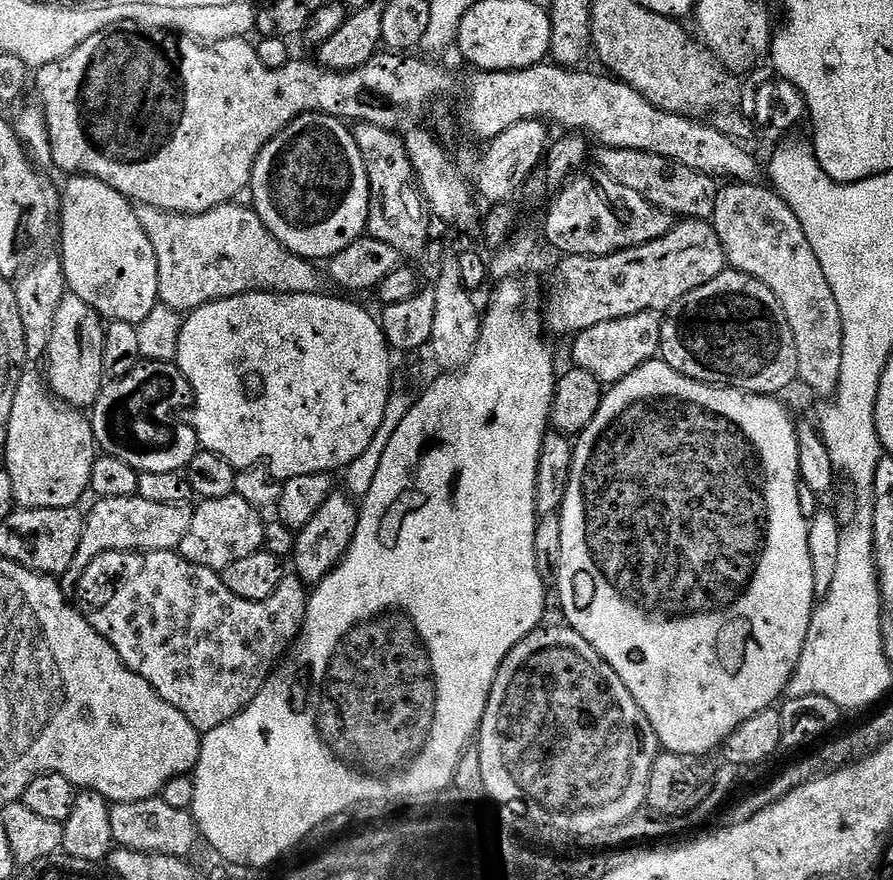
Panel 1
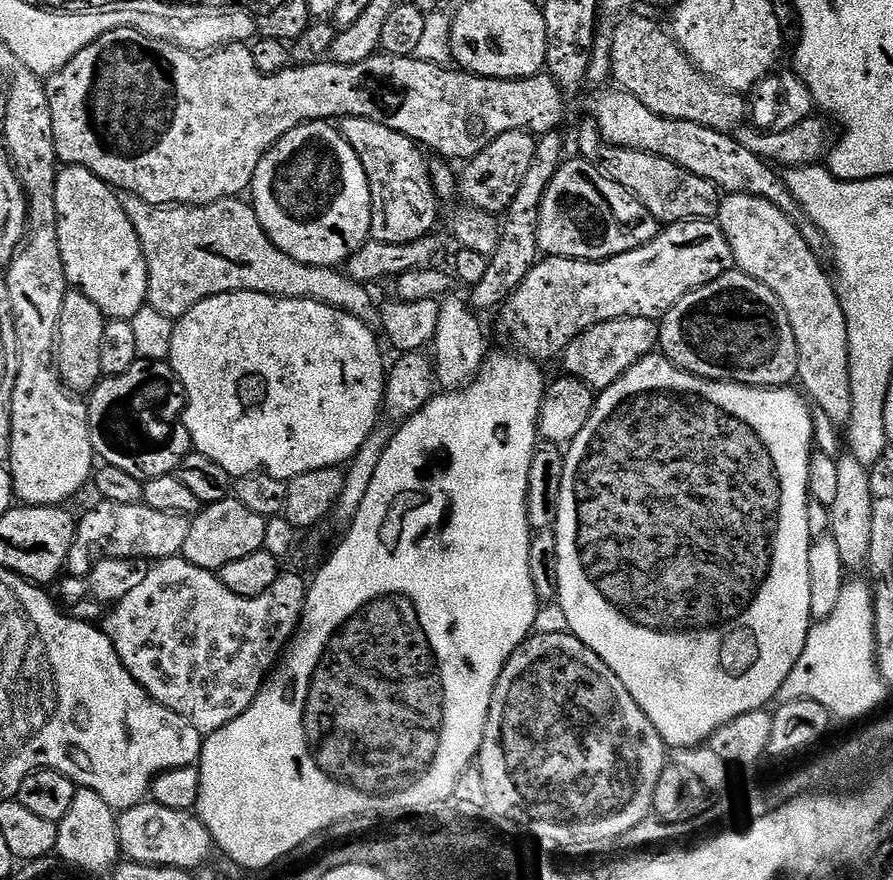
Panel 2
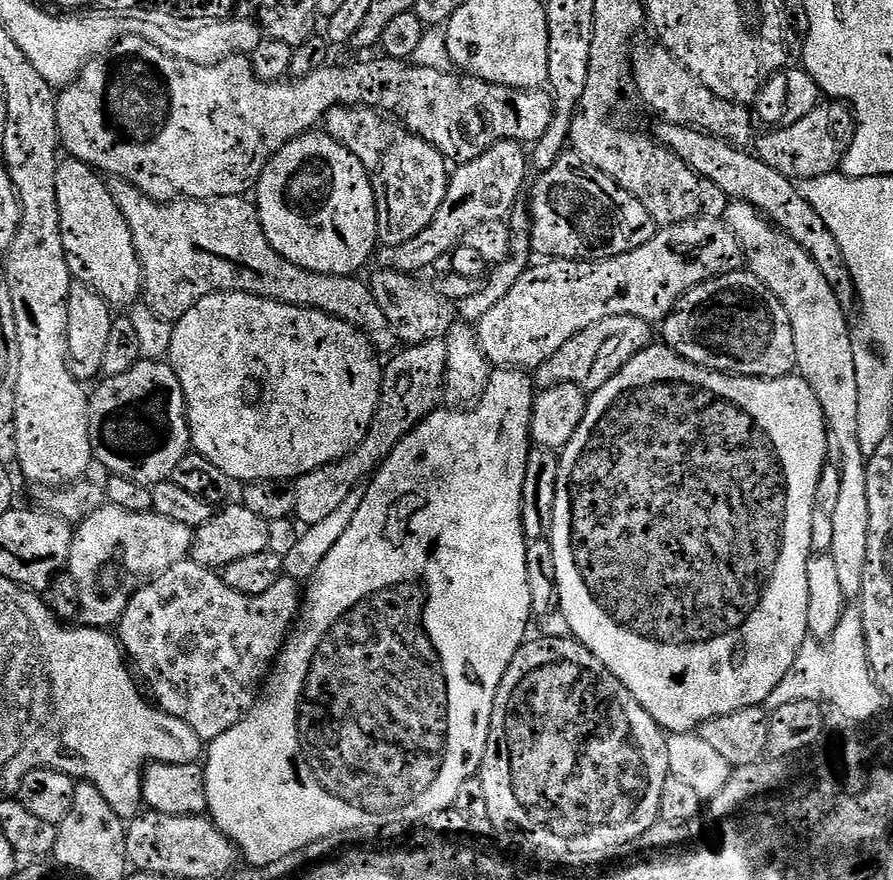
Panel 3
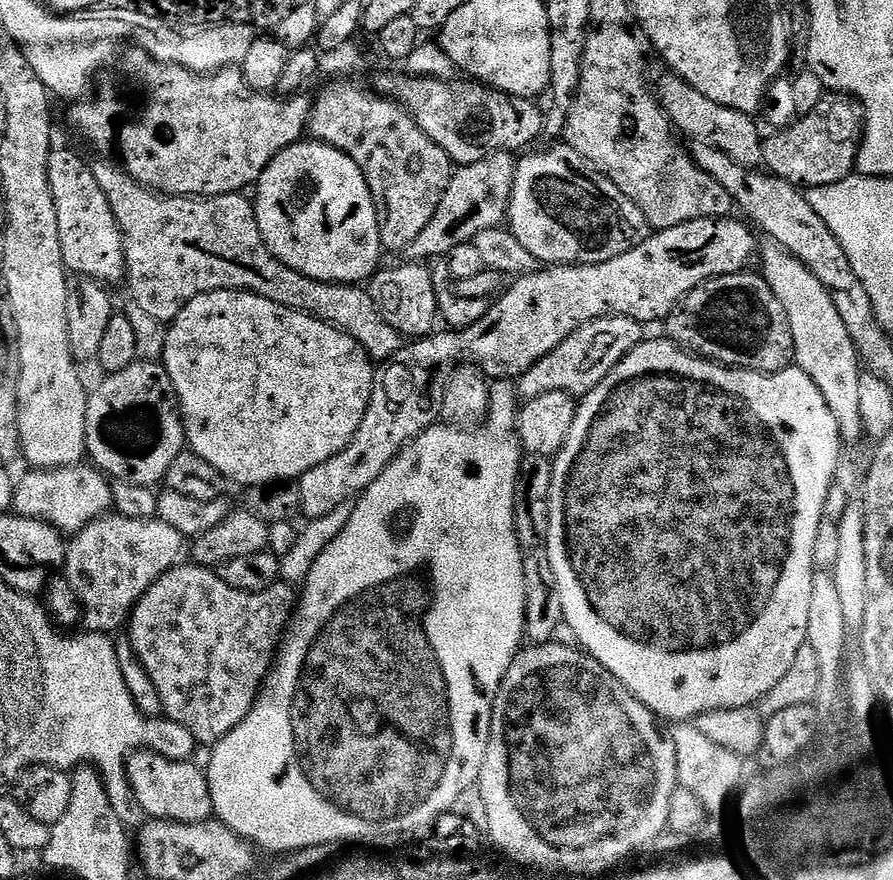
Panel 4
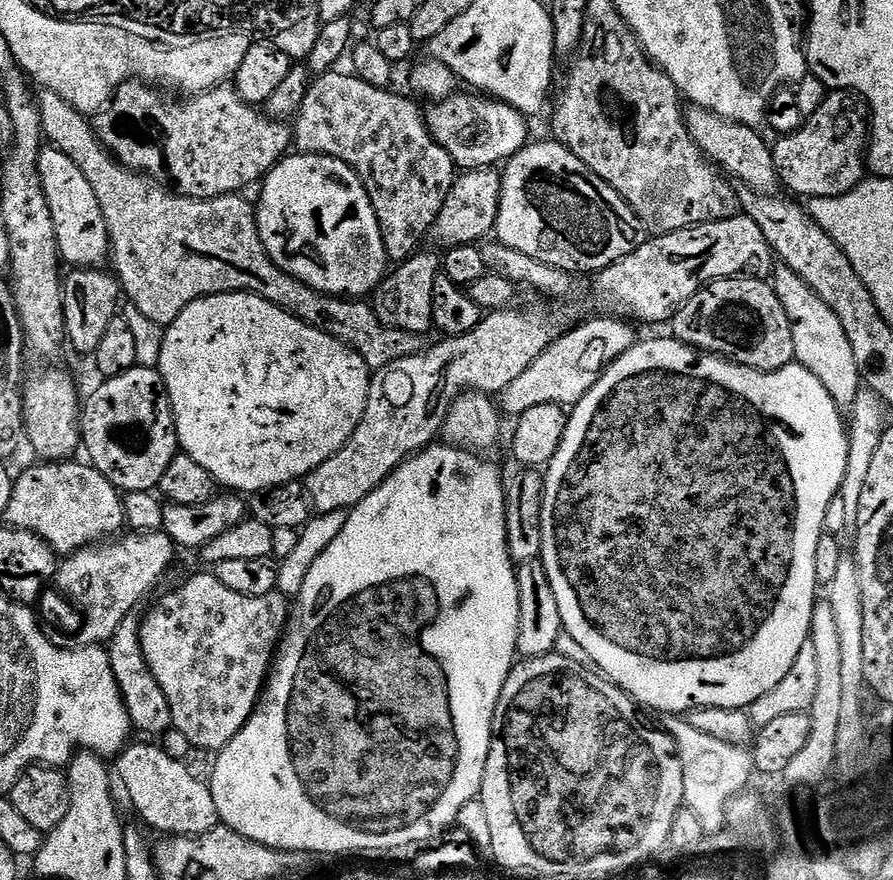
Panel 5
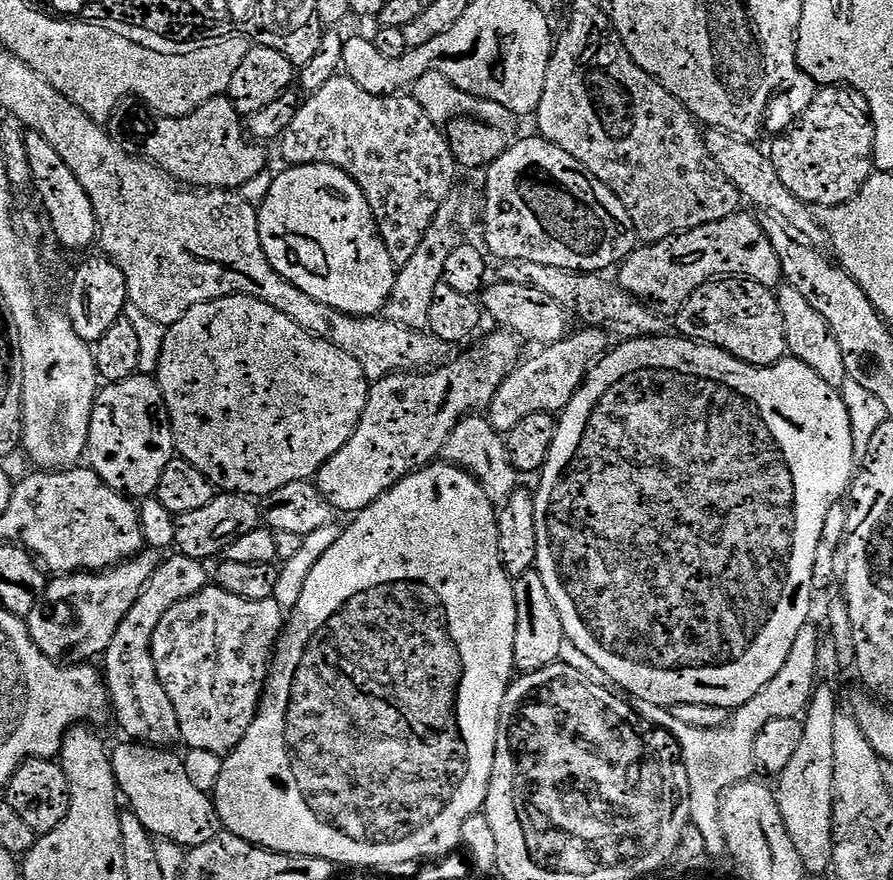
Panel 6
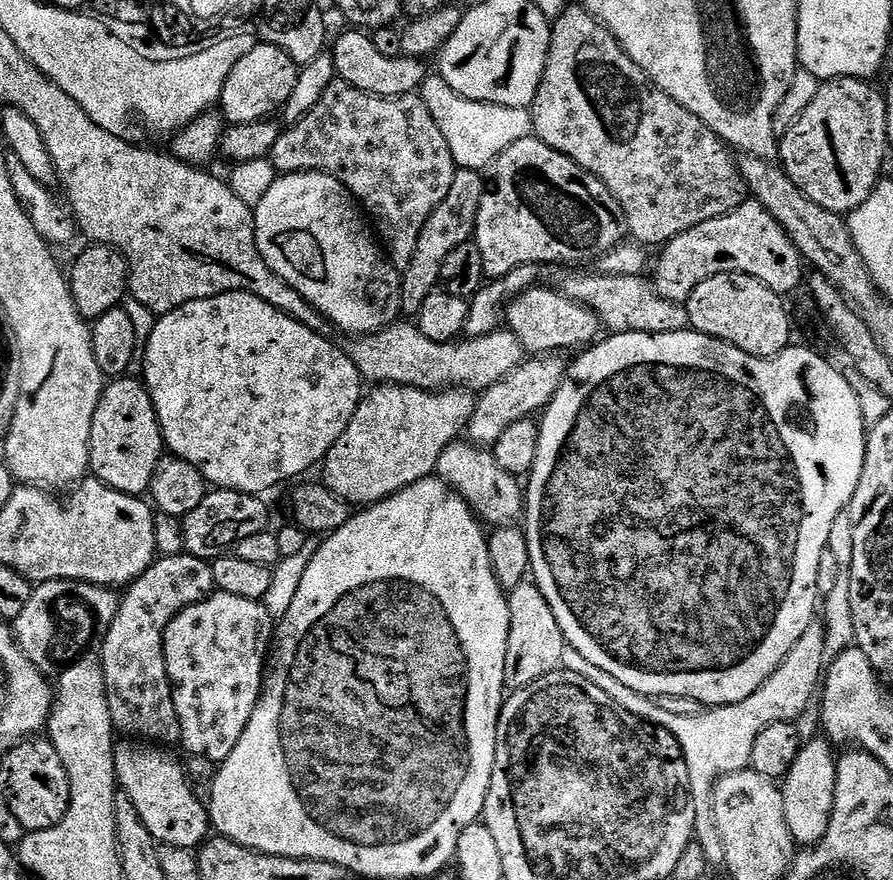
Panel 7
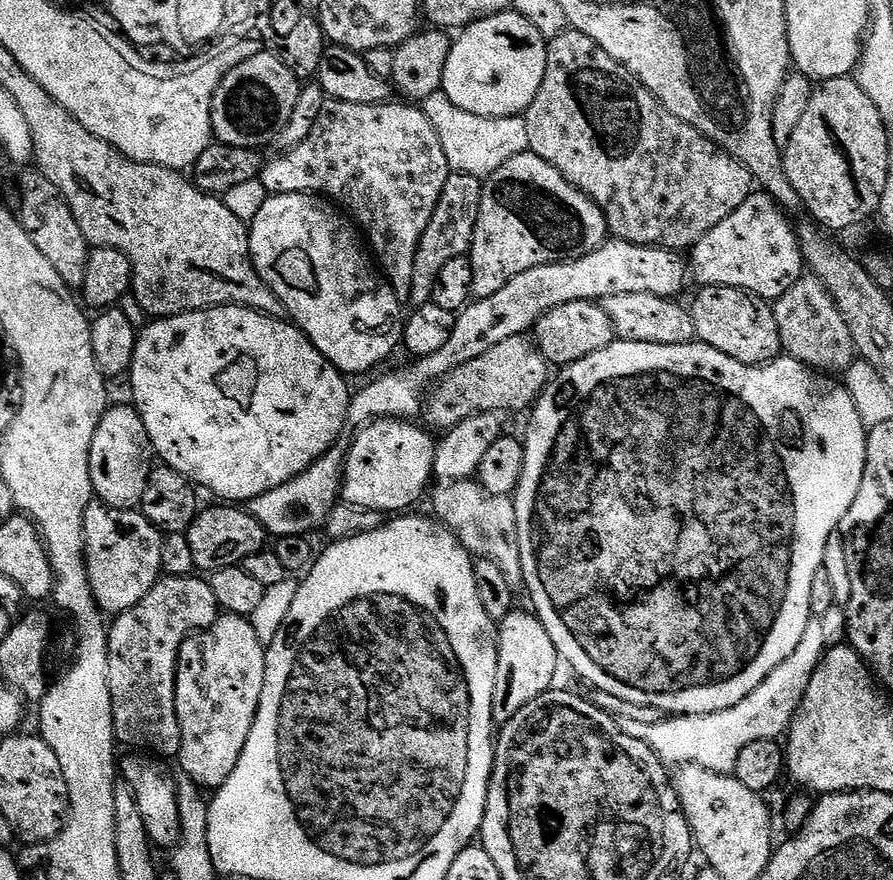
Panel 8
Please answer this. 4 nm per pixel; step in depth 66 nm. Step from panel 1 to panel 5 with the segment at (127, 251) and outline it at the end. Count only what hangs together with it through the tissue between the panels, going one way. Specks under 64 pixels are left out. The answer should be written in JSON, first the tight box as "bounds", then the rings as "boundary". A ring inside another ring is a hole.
{"bounds":[40,147,110,270],"boundary":[[[41,147],[40,181],[50,206],[50,214],[54,214],[61,261],[65,265],[72,264],[68,266],[76,270],[103,265],[103,260],[105,263],[110,256],[106,218],[102,214],[98,194],[94,194],[94,186],[86,182],[86,174],[82,174],[78,162],[74,162],[74,158],[67,156],[60,148]]]}

